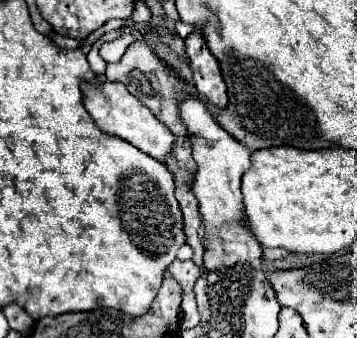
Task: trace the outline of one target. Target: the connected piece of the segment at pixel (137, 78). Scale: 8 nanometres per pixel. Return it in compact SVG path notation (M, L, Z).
M125 25L125 27L119 27L117 31L119 31L121 37L123 37L123 35L133 35L135 41L125 49L125 55L123 55L117 63L107 63L105 77L107 77L109 81L119 81L119 83L123 83L123 85L127 87L127 91L129 91L131 95L135 95L143 105L147 105L147 107L151 109L151 113L153 113L159 121L163 121L177 137L187 135L185 125L183 125L183 121L179 119L179 113L177 113L177 95L175 95L177 91L183 89L183 83L179 83L177 77L175 77L175 73L173 73L171 69L167 69L167 67L159 61L159 57L151 51L151 47L147 45L145 37L143 37L137 29Z

